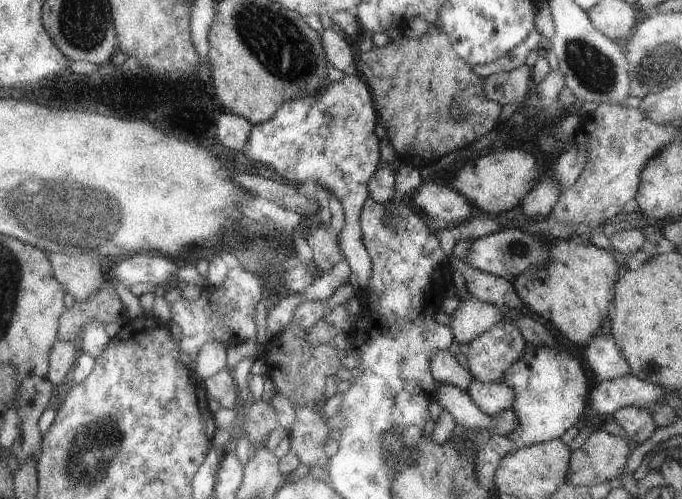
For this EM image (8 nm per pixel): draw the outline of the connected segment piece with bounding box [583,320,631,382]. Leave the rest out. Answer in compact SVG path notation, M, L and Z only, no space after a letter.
M607 320L597 328L597 334L584 349L583 362L593 374L593 382L613 380L631 372L614 339L609 336Z

